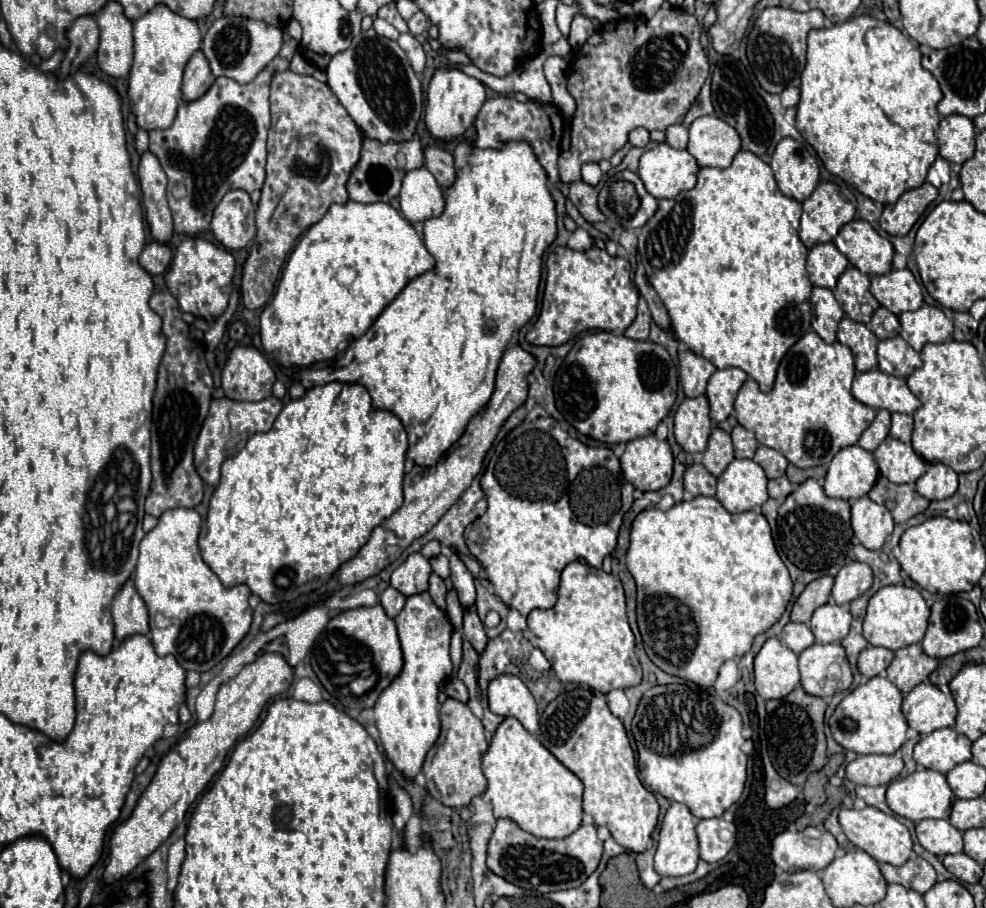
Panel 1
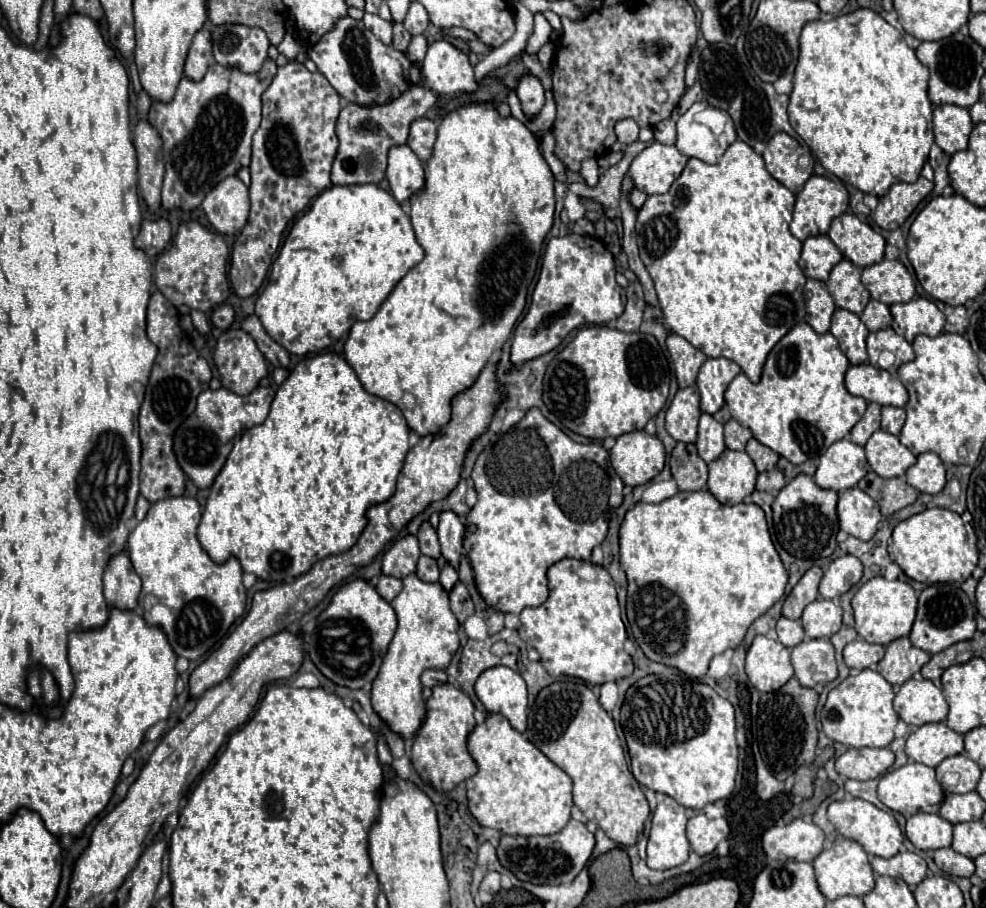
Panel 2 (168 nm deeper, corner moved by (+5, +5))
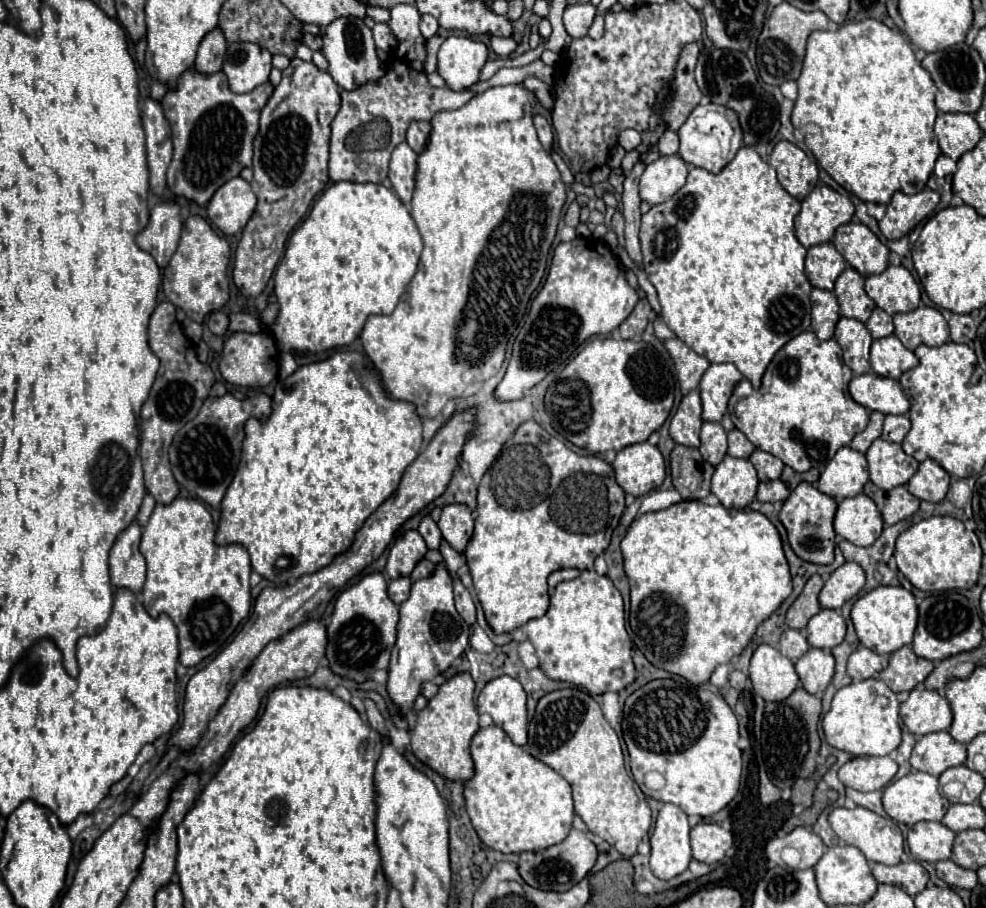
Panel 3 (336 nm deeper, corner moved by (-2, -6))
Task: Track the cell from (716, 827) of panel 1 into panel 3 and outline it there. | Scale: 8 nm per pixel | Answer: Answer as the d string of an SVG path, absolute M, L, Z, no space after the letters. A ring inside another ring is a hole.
M698 824L690 830L690 844L692 844L692 856L698 862L714 864L720 862L726 854L726 850L732 846L732 832L724 830L718 824Z

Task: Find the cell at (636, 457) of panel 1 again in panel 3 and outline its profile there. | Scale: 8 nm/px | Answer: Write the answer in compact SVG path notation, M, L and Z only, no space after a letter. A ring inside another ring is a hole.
M648 442L632 444L618 452L614 460L616 482L626 494L644 496L662 486L666 478L666 462L660 450Z

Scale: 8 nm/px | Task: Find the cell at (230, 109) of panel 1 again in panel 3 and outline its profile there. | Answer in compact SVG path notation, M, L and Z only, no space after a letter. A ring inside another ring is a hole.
M196 70L184 72L178 80L178 88L162 98L162 110L170 122L174 142L174 158L168 168L168 190L172 190L174 196L184 196L204 206L220 186L240 176L242 168L252 168L260 110L272 92L274 86L266 82L252 92L234 94L222 72L210 76L198 74Z

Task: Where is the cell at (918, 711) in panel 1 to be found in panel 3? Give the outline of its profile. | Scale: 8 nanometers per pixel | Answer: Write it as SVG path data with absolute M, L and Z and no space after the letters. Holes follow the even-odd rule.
M917 687L910 692L908 700L900 704L900 718L910 734L924 736L948 730L952 724L952 710L948 700L938 692Z

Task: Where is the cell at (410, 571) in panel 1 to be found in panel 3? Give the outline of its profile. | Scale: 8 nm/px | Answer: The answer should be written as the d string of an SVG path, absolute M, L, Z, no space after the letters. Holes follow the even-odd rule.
M410 530L404 536L400 536L394 542L390 556L388 556L388 564L386 564L388 578L396 580L400 576L410 576L410 572L424 558L426 552L428 552L426 542L416 530Z

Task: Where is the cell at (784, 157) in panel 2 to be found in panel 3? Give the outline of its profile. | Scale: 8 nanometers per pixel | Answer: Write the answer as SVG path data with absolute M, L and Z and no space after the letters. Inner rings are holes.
M780 140L770 154L770 166L778 172L778 182L796 200L804 200L818 182L818 166L796 144Z

